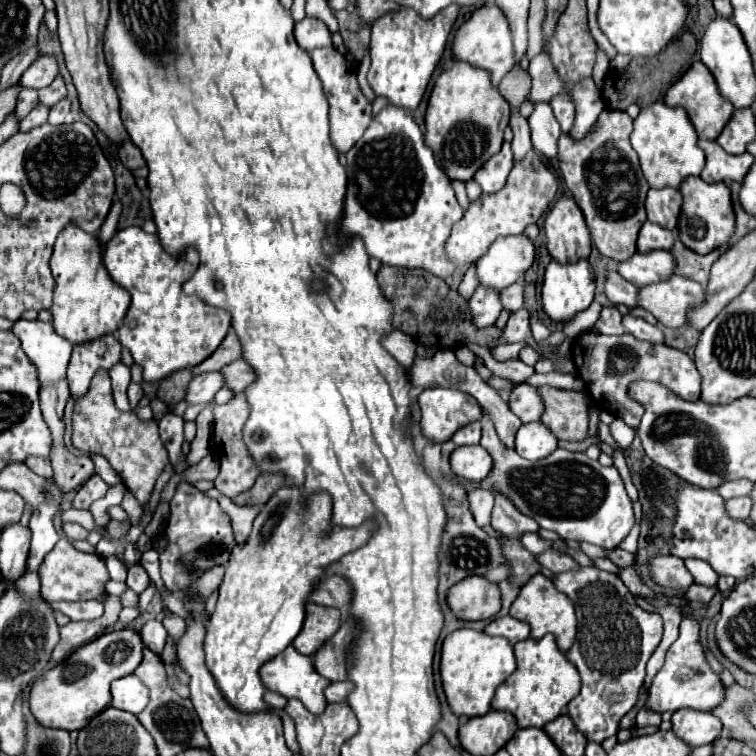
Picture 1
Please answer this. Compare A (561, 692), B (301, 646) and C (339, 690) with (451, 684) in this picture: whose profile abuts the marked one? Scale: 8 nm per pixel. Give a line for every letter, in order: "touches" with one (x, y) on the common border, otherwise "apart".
A: touches (507, 677)
B: apart
C: apart

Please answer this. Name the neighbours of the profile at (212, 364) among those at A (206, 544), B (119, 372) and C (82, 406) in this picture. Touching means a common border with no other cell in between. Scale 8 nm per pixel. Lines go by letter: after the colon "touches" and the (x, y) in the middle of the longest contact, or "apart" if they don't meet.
A: apart
B: apart
C: apart

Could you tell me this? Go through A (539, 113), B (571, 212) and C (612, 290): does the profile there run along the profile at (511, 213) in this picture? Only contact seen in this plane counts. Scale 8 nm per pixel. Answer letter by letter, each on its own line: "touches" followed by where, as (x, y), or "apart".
A: touches (539, 153)
B: touches (550, 205)
C: apart

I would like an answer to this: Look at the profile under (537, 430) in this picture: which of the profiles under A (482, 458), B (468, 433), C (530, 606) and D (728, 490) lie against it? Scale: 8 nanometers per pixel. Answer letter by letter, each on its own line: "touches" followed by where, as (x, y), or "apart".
A: apart
B: apart
C: apart
D: apart

